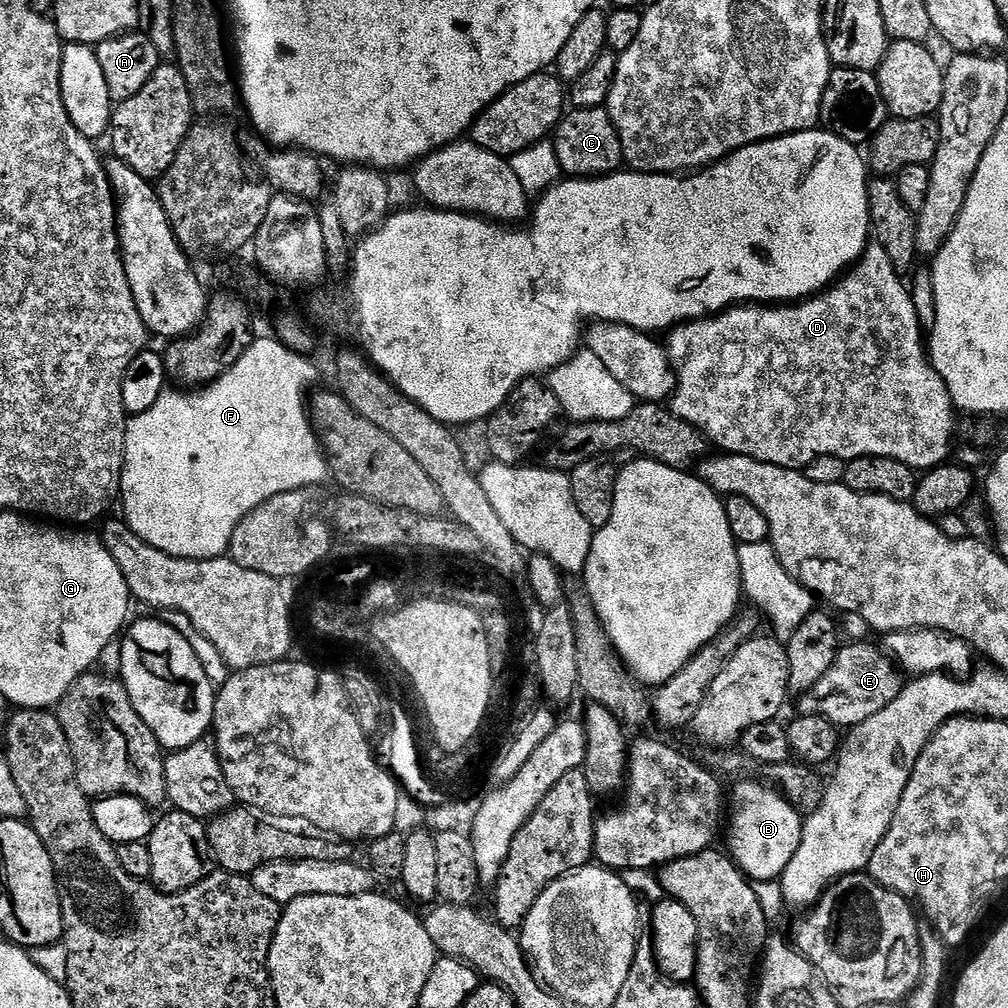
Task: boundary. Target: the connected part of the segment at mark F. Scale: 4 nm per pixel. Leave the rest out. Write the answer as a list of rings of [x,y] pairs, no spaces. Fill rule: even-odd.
[[[253,339],[252,344],[234,362],[226,374],[222,374],[213,384],[205,384],[199,390],[165,390],[142,414],[132,416],[124,425],[124,465],[120,471],[120,490],[118,500],[124,503],[123,523],[128,525],[129,532],[133,532],[140,540],[145,540],[154,550],[162,550],[175,560],[214,560],[223,557],[228,551],[228,543],[242,518],[246,518],[257,508],[265,504],[270,498],[287,492],[298,492],[311,489],[311,484],[320,484],[328,476],[328,461],[321,449],[320,441],[308,419],[306,395],[304,391],[316,380],[316,368],[308,361],[307,355],[294,352],[280,343],[279,339]]]

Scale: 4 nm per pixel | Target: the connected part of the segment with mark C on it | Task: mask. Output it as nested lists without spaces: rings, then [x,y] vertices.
[[[607,107],[578,108],[569,111],[554,131],[560,171],[568,178],[599,178],[621,171],[624,155],[618,130]]]

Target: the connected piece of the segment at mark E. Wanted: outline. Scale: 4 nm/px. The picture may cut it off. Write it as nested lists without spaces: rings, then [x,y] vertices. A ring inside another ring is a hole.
[[[848,644],[839,649],[833,664],[810,691],[801,695],[799,711],[806,716],[821,716],[835,724],[837,729],[851,730],[856,725],[874,718],[878,710],[890,706],[898,698],[902,687],[902,676],[895,664],[872,644]]]

